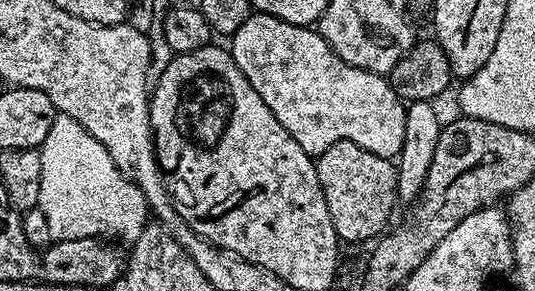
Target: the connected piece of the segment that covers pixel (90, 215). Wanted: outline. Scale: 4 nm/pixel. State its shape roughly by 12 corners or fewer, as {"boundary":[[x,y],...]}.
{"boundary":[[66,114],[40,146],[54,239],[140,236],[145,194]]}

